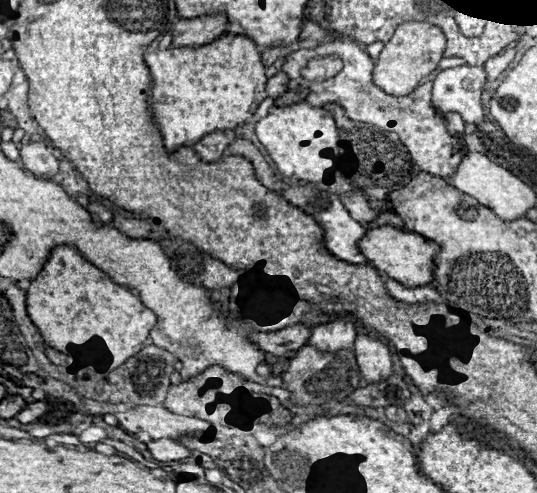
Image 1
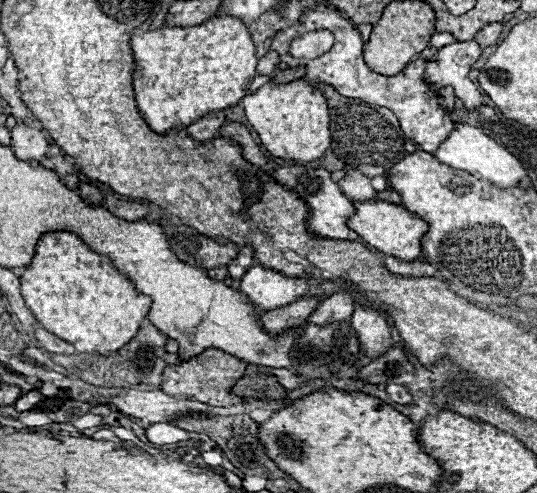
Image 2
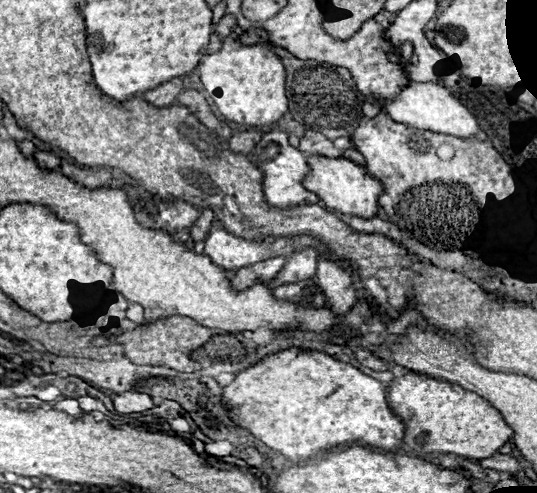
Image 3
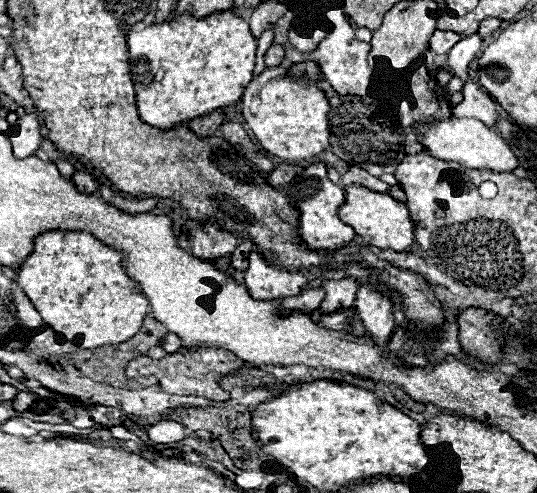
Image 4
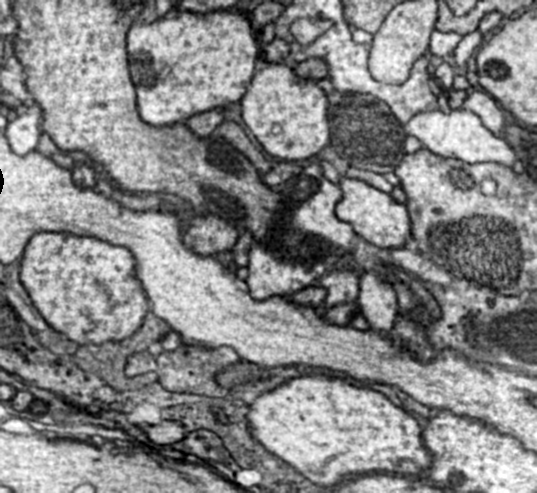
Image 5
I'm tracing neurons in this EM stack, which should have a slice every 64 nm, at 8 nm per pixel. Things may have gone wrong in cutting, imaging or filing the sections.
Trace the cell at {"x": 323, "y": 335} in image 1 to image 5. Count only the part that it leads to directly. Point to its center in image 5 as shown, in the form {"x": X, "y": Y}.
{"x": 343, "y": 286}

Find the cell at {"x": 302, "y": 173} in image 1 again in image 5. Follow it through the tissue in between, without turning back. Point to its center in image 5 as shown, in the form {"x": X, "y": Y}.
{"x": 276, "y": 95}

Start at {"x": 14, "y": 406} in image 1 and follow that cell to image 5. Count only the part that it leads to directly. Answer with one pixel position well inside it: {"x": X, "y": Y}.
{"x": 2, "y": 392}

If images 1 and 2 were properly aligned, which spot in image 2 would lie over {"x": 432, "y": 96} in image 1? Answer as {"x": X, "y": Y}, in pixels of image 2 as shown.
{"x": 422, "y": 74}

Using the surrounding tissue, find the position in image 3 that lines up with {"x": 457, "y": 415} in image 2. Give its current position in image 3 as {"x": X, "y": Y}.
{"x": 423, "y": 375}

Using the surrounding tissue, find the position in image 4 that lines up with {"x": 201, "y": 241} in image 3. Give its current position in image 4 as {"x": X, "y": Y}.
{"x": 239, "y": 274}

